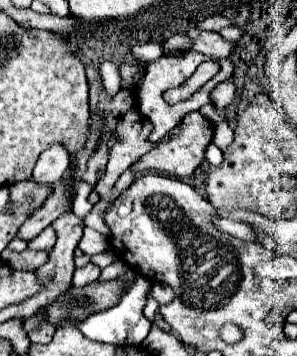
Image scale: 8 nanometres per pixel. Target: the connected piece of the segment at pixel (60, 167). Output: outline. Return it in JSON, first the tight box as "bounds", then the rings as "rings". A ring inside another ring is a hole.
{"bounds":[32,144,70,184],"rings":[[[54,144],[40,154],[32,178],[34,182],[40,184],[56,184],[68,170],[68,166],[70,166],[70,154],[60,144]]]}

